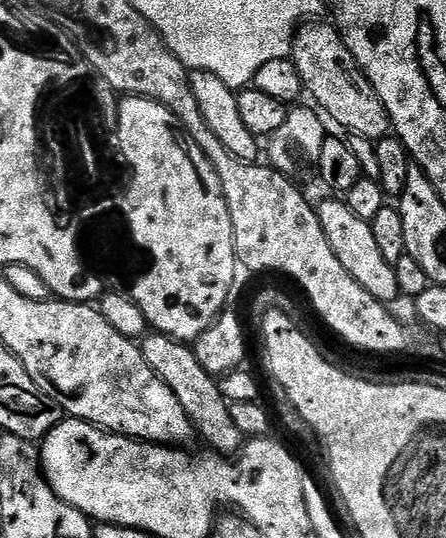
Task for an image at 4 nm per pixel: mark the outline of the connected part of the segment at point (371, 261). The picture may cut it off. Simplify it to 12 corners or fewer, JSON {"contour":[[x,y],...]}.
{"contour":[[331,196],[317,213],[345,272],[384,304],[400,301],[397,272],[371,223]]}

